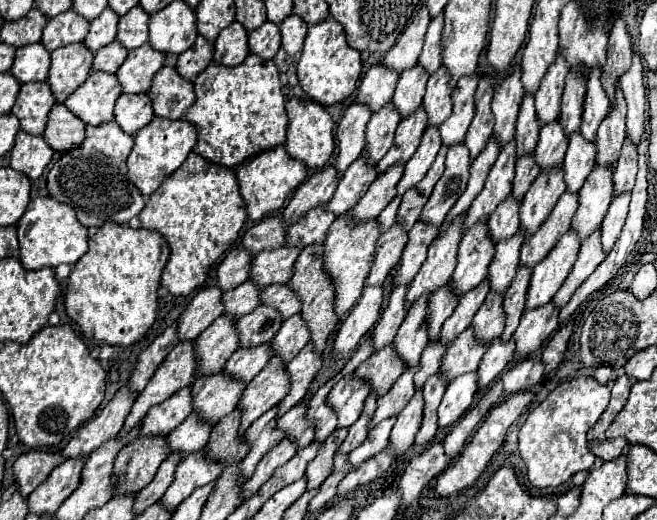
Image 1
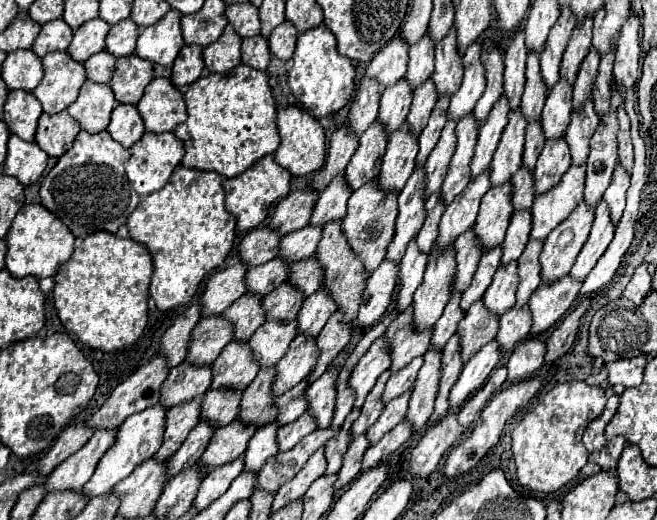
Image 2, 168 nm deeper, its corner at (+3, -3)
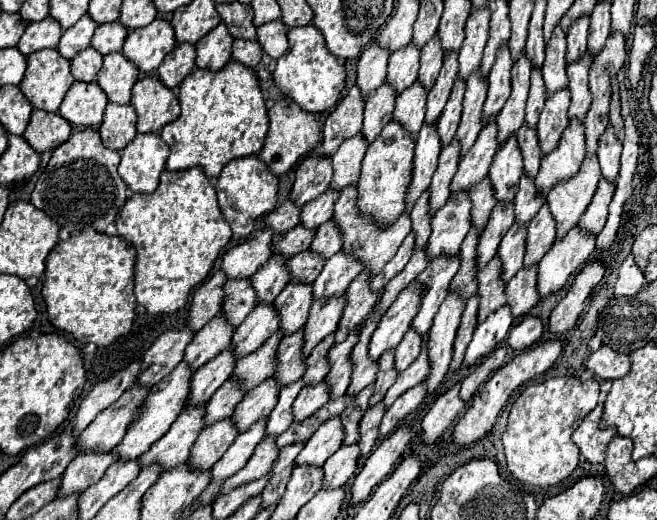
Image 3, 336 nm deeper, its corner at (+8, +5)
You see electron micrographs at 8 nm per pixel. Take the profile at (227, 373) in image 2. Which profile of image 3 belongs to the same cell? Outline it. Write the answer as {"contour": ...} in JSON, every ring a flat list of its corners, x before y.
{"contour":[[274,302,258,304,232,336,236,358,242,358,260,348,276,330,278,330,278,312,274,312]]}

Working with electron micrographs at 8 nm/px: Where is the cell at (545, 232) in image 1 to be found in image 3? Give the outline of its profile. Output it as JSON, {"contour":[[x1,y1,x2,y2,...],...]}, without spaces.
{"contour":[[570,120,566,132,562,134,562,140,558,142,558,148,554,148,554,152,548,152,542,158,540,172,536,176,538,192,548,196,550,188,558,180,568,180,574,176,582,164,582,158,586,156,584,146,586,146,586,134,582,122]]}

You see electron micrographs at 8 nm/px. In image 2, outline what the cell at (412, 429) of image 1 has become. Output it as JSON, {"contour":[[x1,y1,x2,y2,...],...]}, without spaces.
{"contour":[[431,348,425,354,425,364,419,370,419,376,413,384,411,400,409,400,409,408,407,408,407,416,405,416,407,420,411,420,413,432,419,432,431,416,435,392,439,386,439,370,441,370,441,352]]}

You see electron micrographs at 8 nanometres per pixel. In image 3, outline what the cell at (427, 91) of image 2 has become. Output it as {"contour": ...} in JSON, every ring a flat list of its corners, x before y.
{"contour":[[436,34,430,40,430,44,426,44,426,48,422,48,422,56,420,56,418,80,424,84,424,88,434,86,434,80,438,78,438,72,442,68,442,60,444,60,444,52,442,52,442,46,438,44,438,34]]}

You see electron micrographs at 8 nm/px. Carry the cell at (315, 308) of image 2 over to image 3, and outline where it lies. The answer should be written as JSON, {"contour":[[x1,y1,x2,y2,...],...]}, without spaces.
{"contour":[[342,250,336,252,326,260,324,270,314,280,314,298,340,296,342,292,346,292,346,284,350,284,362,270,362,264,358,264,354,256,346,256,346,252]]}

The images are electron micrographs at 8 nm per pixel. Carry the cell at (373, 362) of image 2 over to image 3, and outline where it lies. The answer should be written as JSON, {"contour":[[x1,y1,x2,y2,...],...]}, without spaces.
{"contour":[[410,284,398,296,394,306,382,316,382,320,370,340,370,358,372,360,378,360,382,356,382,352,396,348,400,344,400,338,410,328,410,320,414,318,414,312,418,312,418,300,422,300,418,296,418,292,422,292,422,288,418,288,418,284]]}

